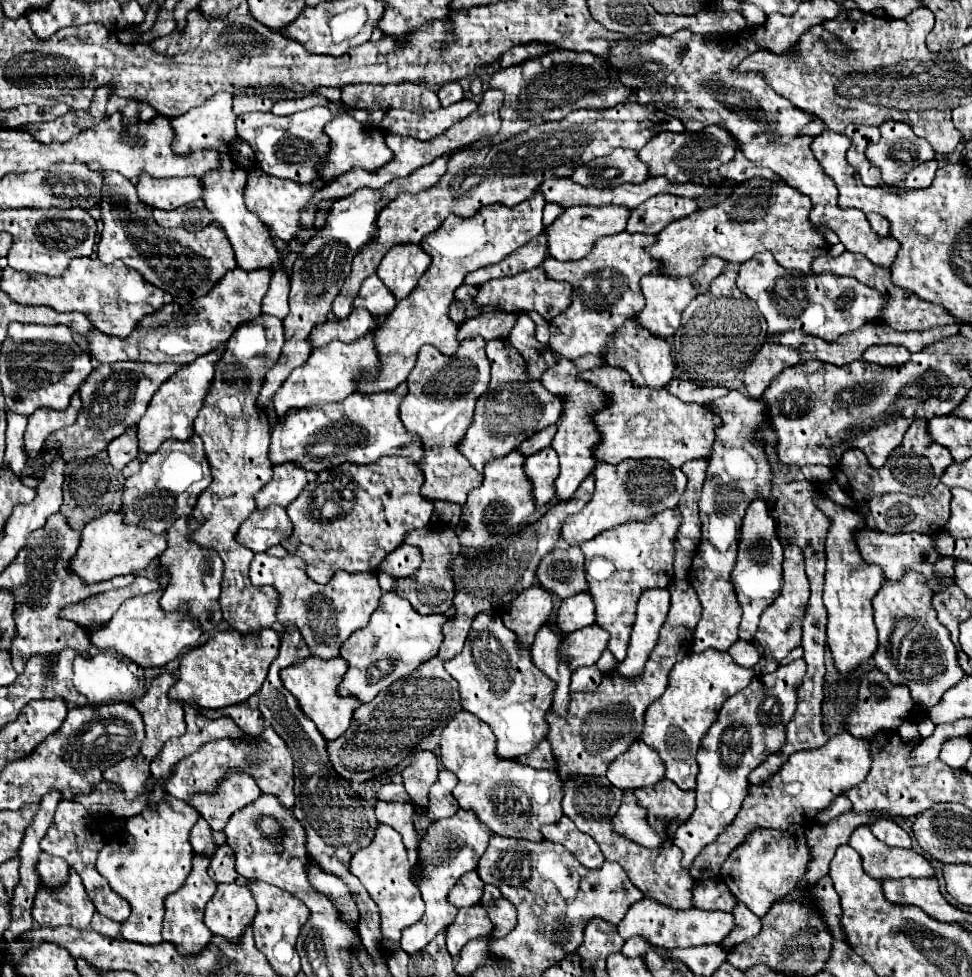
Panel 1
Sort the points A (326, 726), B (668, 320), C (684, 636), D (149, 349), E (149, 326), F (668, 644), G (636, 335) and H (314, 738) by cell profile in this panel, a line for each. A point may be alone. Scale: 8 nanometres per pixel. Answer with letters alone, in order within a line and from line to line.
A
B
C F
D E
G
H

